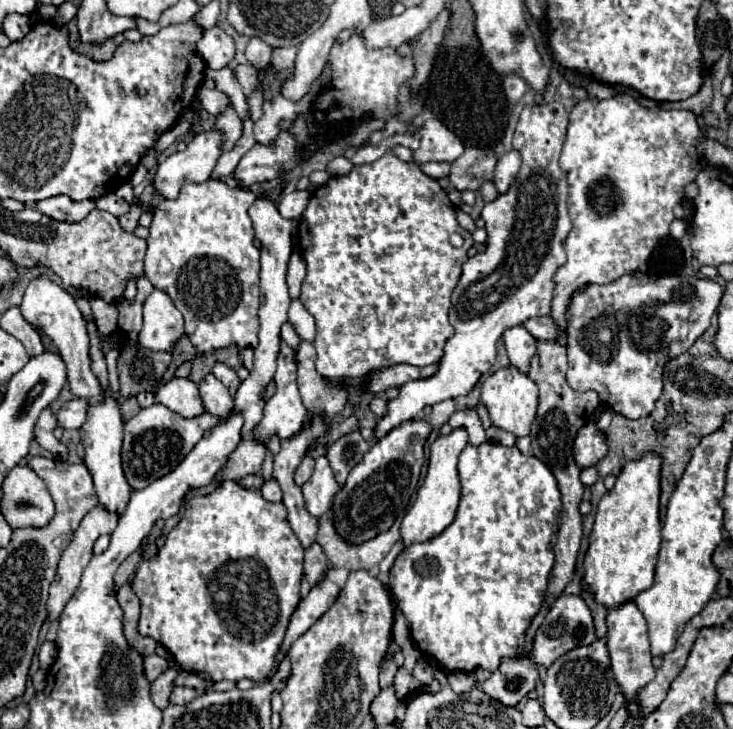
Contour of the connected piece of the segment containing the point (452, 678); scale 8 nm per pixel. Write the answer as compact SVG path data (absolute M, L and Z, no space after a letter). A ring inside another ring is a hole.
M449 672L449 684L457 694L465 694L477 686L473 672Z

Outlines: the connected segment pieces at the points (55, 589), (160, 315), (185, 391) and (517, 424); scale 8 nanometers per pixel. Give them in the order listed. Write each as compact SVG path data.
M95 506L95 508L81 520L77 532L73 534L73 540L69 542L69 546L65 548L65 552L63 552L63 556L61 556L61 562L59 562L59 568L57 568L57 576L55 576L55 580L51 582L49 600L47 600L47 620L57 620L57 618L59 618L59 614L61 614L63 608L65 608L65 604L67 604L69 598L75 594L75 590L77 590L77 586L79 586L79 582L81 582L81 574L83 574L85 566L89 564L89 560L91 560L91 556L93 556L91 548L93 548L95 540L97 540L101 534L113 532L115 526L117 526L117 522L119 522L117 518L119 518L117 514L107 512L107 510L101 508L101 506Z
M153 290L143 304L143 326L139 344L151 350L173 350L183 336L183 314L163 290Z
M173 376L153 396L159 404L165 404L169 410L173 410L185 418L195 418L205 412L203 402L199 398L197 384L191 382L189 378Z
M513 366L501 368L483 382L481 404L489 410L489 418L493 426L513 432L515 436L527 436L531 432L531 424L537 412L537 384L527 374L521 374Z

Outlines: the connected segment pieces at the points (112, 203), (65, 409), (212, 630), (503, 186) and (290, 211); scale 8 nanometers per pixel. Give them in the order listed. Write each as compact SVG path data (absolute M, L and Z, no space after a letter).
M101 196L95 202L97 208L108 211L116 217L124 215L131 208L131 204L117 196Z
M73 398L73 400L65 402L57 412L57 424L61 428L79 428L85 422L87 406L89 404L81 398Z
M225 480L219 488L215 488L213 492L205 494L205 496L195 496L187 502L185 506L185 514L181 518L181 522L167 534L165 546L159 550L155 560L147 560L143 564L139 564L135 576L133 576L133 590L137 592L139 600L141 600L141 618L139 618L139 632L143 636L151 636L153 640L157 640L159 644L163 644L179 662L179 666L187 672L193 674L207 674L211 676L215 682L219 680L233 680L239 682L243 678L249 680L263 680L273 664L275 664L275 654L279 652L279 646L283 642L285 630L289 626L289 618L297 606L299 598L299 586L301 586L301 576L303 576L303 566L301 566L301 558L303 558L303 548L297 540L297 536L293 534L289 522L287 522L287 510L281 502L267 502L259 490L247 490L243 488L239 482L233 480Z
M511 150L499 158L499 162L495 166L493 184L497 186L497 190L501 194L505 194L509 190L509 186L513 184L513 178L517 178L517 174L519 174L519 168L521 168L521 154L517 154L517 150Z
M295 190L295 192L291 192L291 194L287 194L281 202L279 202L279 214L283 216L283 218L291 218L291 220L299 220L301 218L301 214L303 214L303 210L307 208L307 204L309 204L309 192L305 192L305 190Z

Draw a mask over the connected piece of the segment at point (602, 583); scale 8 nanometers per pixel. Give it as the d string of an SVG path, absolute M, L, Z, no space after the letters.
M647 452L641 460L627 462L619 472L615 486L605 492L597 506L583 574L595 600L607 608L617 608L623 602L633 600L653 584L653 570L661 548L661 460L659 454Z

